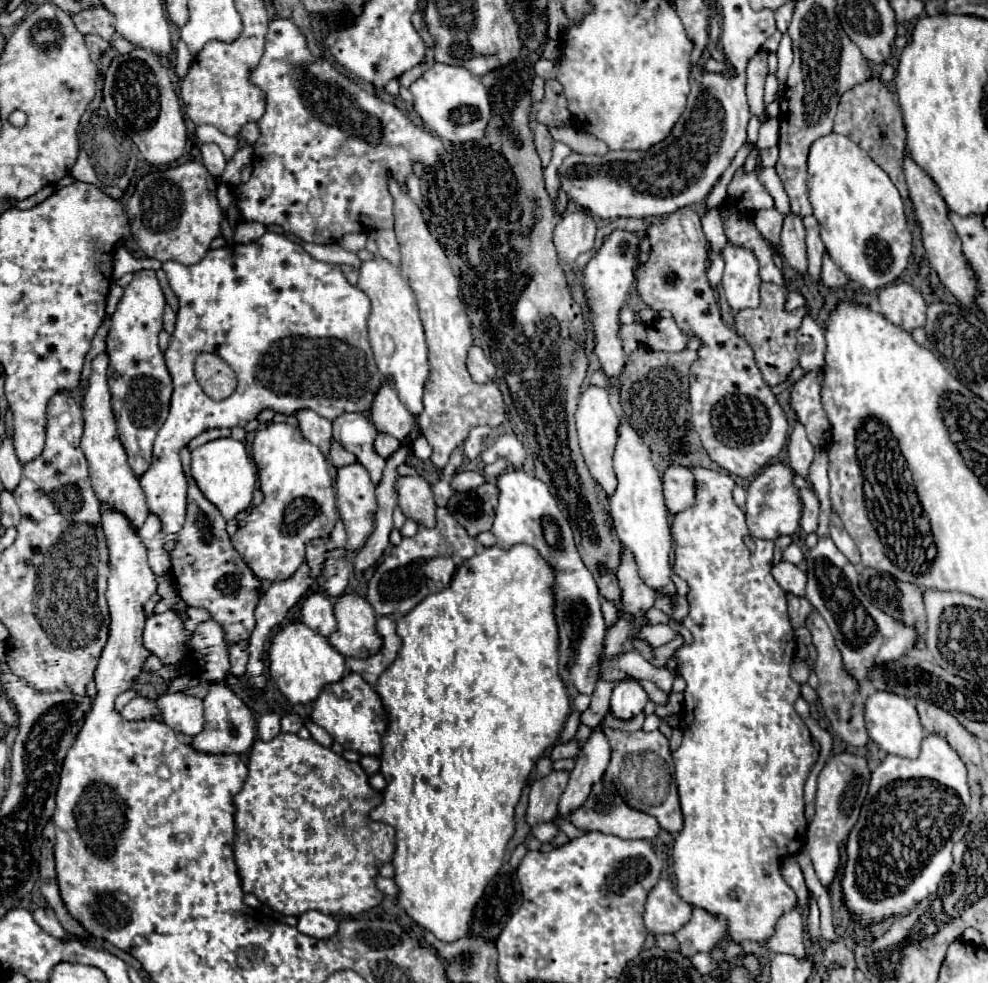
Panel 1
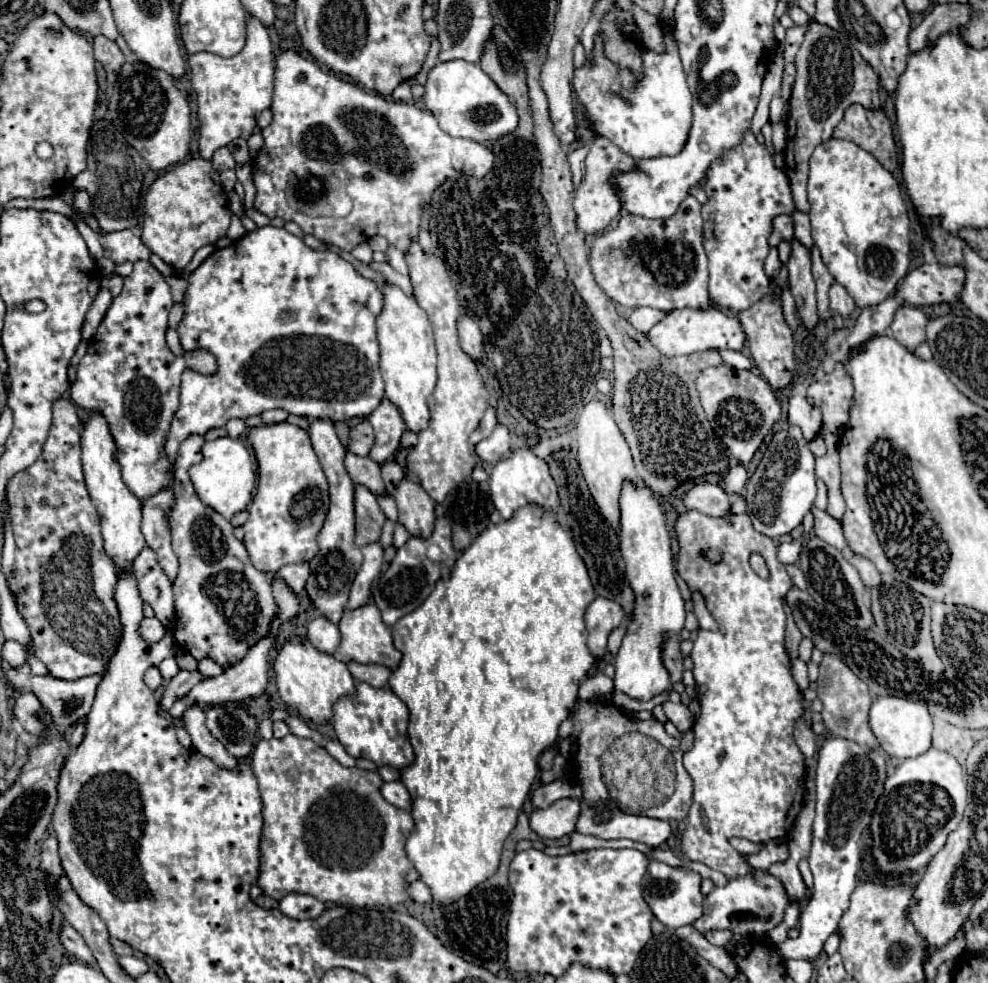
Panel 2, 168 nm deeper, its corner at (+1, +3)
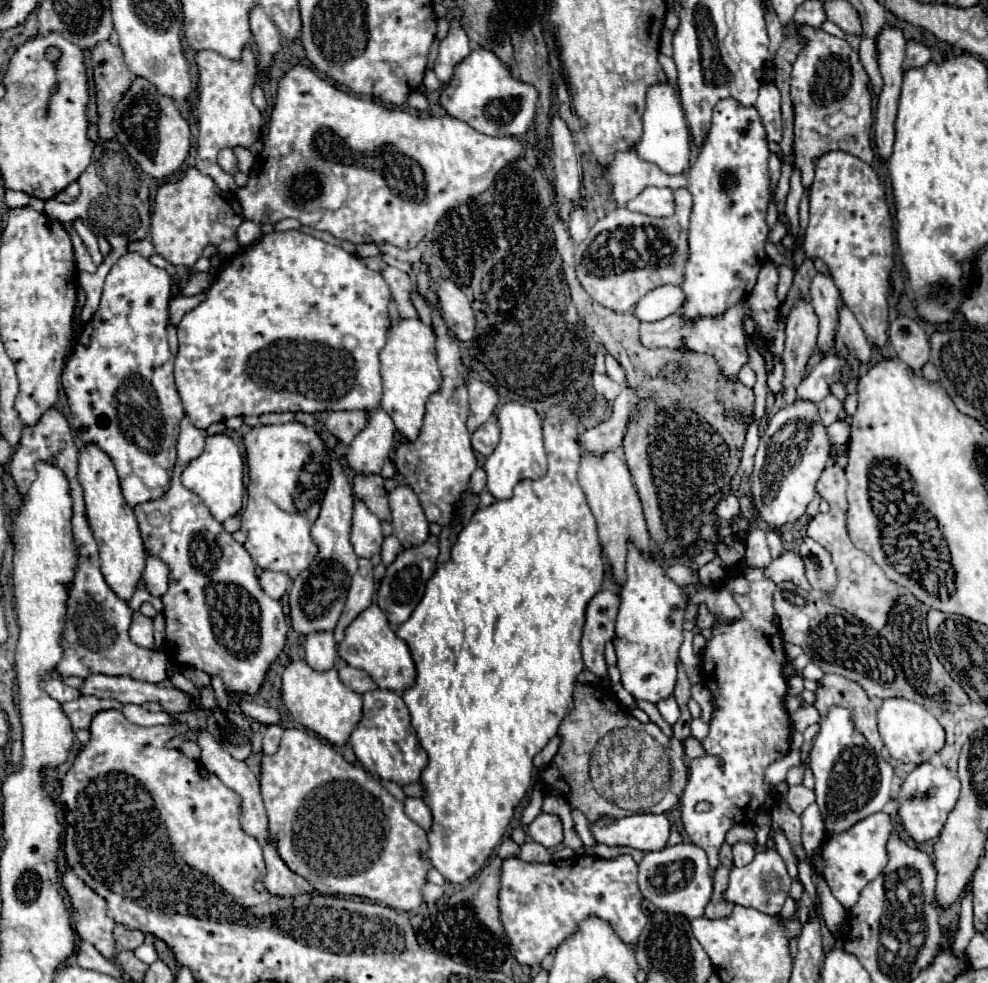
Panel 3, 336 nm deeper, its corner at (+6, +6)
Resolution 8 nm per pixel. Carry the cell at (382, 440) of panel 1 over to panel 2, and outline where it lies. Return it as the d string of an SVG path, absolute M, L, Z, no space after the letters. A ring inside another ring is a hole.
M366 418L350 426L350 444L348 444L350 452L366 456L370 452L370 444L374 444L374 430L370 428L370 422Z

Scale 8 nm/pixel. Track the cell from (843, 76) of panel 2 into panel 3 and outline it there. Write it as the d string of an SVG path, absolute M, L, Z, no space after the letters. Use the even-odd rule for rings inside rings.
M799 29L797 35L805 45L791 71L791 99L795 109L793 167L801 171L803 189L809 189L815 175L813 159L827 151L843 149L865 163L873 163L873 101L869 93L869 75L857 51L845 39L833 37L821 29Z

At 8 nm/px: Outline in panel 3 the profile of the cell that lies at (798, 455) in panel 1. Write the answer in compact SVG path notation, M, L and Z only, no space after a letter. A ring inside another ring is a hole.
M833 355L833 357L823 357L813 371L803 377L801 385L797 387L797 399L803 401L813 401L819 403L829 395L829 383L839 379L841 371L847 367L847 361Z

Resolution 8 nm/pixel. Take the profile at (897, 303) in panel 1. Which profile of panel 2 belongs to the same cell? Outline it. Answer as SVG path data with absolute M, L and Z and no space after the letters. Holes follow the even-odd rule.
M902 306L896 312L894 322L890 324L890 334L906 350L914 352L922 342L926 342L926 324L928 324L928 318L922 314L920 308Z

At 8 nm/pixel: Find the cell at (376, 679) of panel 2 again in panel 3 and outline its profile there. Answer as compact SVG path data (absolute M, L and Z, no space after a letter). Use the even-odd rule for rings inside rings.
M351 665L341 667L341 669L339 669L339 677L341 677L341 681L343 681L349 689L353 689L355 693L373 691L373 689L377 687L375 681L373 681L363 669L355 669L355 667L351 667Z

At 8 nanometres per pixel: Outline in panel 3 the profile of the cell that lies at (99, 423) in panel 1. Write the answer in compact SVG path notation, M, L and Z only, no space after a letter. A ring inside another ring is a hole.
M89 443L79 453L79 483L83 487L85 495L85 507L87 507L87 519L93 529L93 537L99 545L99 557L101 557L101 573L107 581L107 585L125 601L133 597L137 591L137 581L143 575L145 569L145 547L141 541L141 531L137 529L137 519L133 513L133 507L127 505L121 493L117 471L109 459L109 455L97 445Z

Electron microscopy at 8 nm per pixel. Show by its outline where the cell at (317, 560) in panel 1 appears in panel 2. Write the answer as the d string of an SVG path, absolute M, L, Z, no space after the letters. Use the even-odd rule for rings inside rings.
M290 564L290 566L280 568L274 574L274 578L282 580L294 594L300 594L300 592L304 592L304 584L308 580L308 574L310 574L308 564Z

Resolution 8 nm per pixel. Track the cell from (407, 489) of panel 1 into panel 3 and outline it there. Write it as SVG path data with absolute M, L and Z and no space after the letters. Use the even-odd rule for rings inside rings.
M399 485L389 493L389 507L393 533L403 547L421 545L429 537L429 521L409 485Z

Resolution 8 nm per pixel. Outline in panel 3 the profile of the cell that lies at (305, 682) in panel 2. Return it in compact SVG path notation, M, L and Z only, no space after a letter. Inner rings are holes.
M291 661L283 675L281 675L281 689L283 689L283 703L289 709L291 717L305 725L307 729L315 731L317 735L321 735L323 739L335 743L335 745L345 745L351 731L355 729L355 725L361 719L361 695L353 693L353 689L349 689L337 669L327 669L327 671L315 671L313 667L309 667L307 661Z

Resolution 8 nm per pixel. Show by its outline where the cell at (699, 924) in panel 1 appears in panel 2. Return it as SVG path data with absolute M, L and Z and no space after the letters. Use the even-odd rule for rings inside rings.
M752 870L746 876L730 880L722 888L714 888L704 900L704 914L694 922L694 928L702 934L708 930L732 930L734 934L762 932L768 934L784 918L788 906L788 894L784 884L766 870Z

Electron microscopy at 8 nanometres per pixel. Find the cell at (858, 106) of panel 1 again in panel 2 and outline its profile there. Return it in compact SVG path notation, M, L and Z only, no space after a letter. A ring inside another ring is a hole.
M858 104L850 106L846 110L844 120L836 126L834 138L842 138L858 144L890 172L894 172L894 168L898 166L892 128L882 110L866 112L866 108Z

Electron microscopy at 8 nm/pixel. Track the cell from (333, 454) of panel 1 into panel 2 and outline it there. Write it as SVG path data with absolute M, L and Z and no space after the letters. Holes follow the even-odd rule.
M348 452L346 454L346 470L350 472L350 478L354 484L366 486L376 496L386 494L384 480L380 476L380 466L374 464L370 458L354 456L352 452Z

